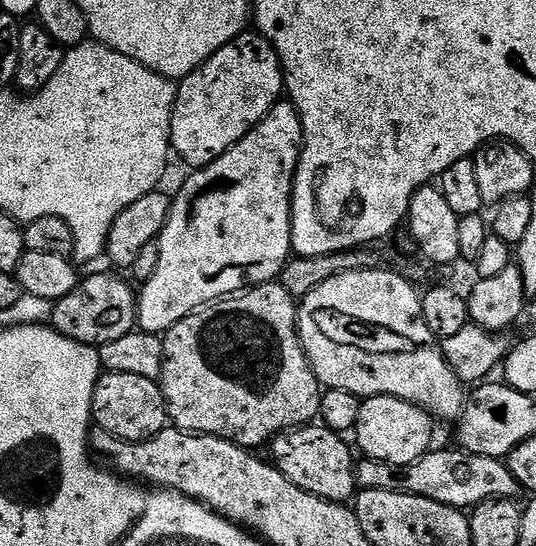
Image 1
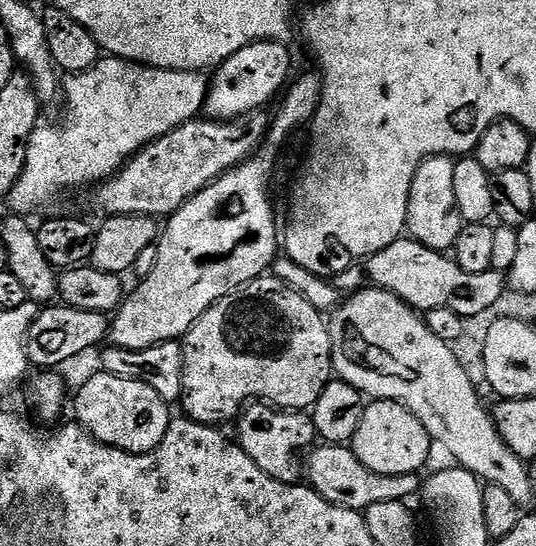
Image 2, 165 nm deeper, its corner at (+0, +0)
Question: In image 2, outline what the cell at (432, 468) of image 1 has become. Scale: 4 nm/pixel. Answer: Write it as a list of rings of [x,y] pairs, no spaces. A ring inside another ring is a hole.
[[[321,443],[313,447],[306,456],[306,480],[326,502],[361,514],[378,502],[411,501],[411,496],[422,488],[421,477],[416,474],[374,474],[374,470],[366,470],[351,447],[343,444]]]

